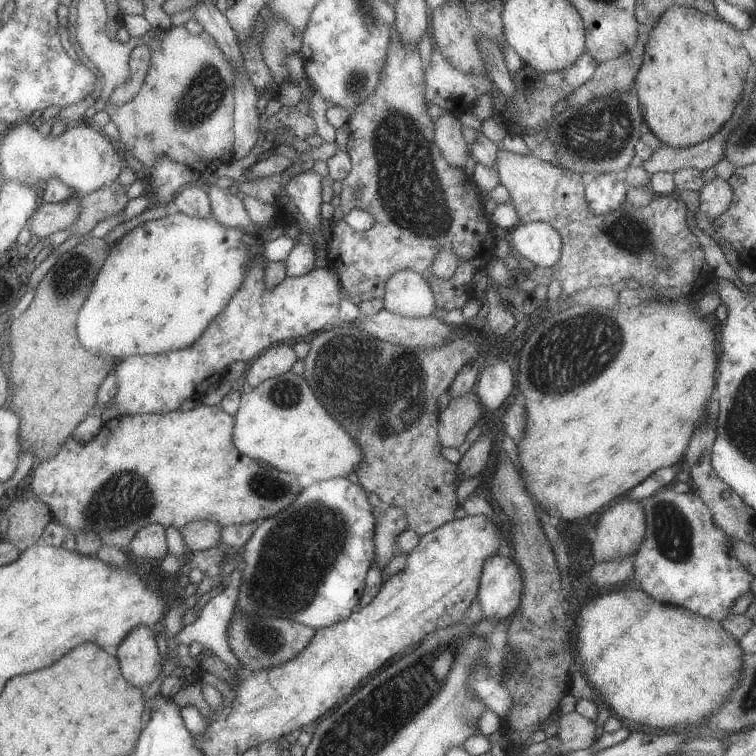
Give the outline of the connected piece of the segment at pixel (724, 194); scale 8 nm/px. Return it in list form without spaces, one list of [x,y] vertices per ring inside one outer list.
[[[714,177],[701,186],[698,210],[711,221],[731,204],[731,200],[733,192],[727,181]]]

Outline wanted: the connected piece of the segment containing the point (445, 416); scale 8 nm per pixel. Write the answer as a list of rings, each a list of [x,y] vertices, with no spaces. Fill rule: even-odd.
[[[475,389],[462,396],[449,398],[445,410],[438,412],[437,433],[439,443],[446,448],[457,448],[465,436],[482,416],[481,406],[476,398]]]

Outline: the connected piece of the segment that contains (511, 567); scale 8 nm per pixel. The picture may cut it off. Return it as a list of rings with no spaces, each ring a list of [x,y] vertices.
[[[505,556],[488,557],[482,565],[480,584],[476,593],[481,619],[495,622],[512,616],[520,602],[522,582],[513,559]]]

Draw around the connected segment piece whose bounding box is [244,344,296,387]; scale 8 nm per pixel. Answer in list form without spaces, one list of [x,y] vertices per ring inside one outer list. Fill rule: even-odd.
[[[285,344],[265,349],[248,363],[244,378],[251,387],[261,384],[265,379],[279,376],[290,370],[296,361],[295,352]]]

